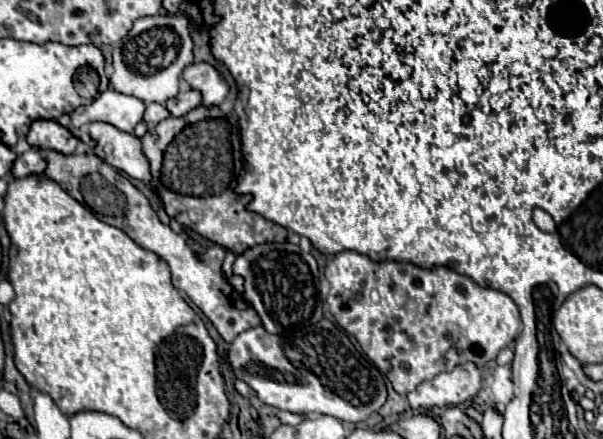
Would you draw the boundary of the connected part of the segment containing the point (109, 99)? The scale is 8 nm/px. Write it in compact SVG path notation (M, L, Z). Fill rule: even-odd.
M109 88L101 92L91 104L79 106L71 114L71 124L73 128L79 128L81 124L99 120L99 122L109 122L123 132L133 132L135 124L143 118L143 114L145 114L145 104L139 98Z

